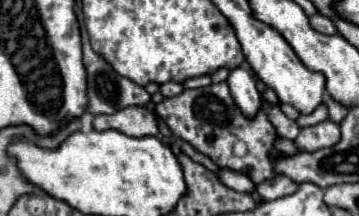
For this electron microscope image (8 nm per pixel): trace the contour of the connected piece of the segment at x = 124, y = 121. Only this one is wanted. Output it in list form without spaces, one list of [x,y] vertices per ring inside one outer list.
[[[129,106],[117,110],[115,114],[99,114],[93,120],[95,130],[119,130],[127,136],[147,136],[157,134],[157,120],[151,108],[147,106]]]

